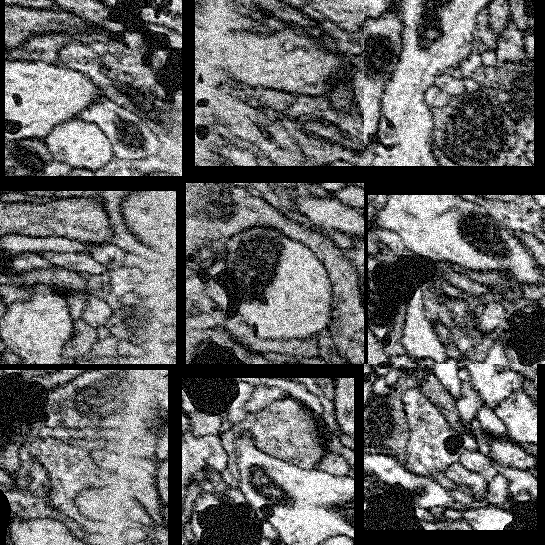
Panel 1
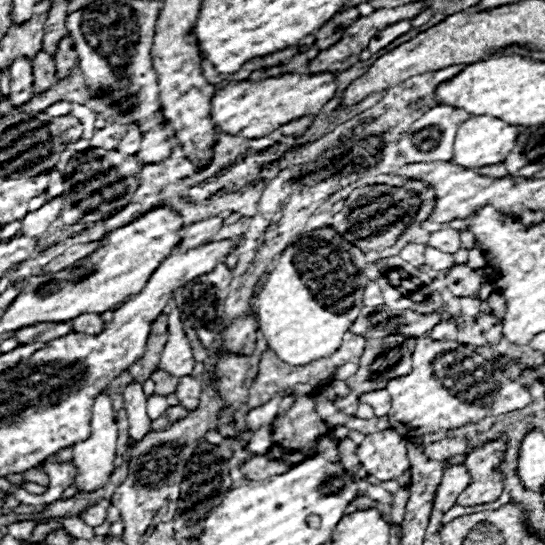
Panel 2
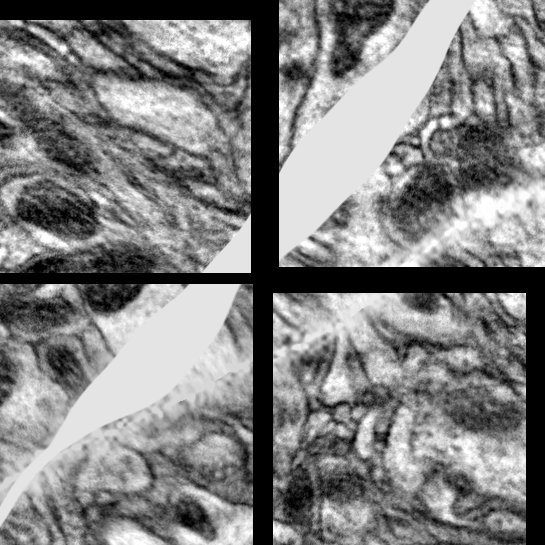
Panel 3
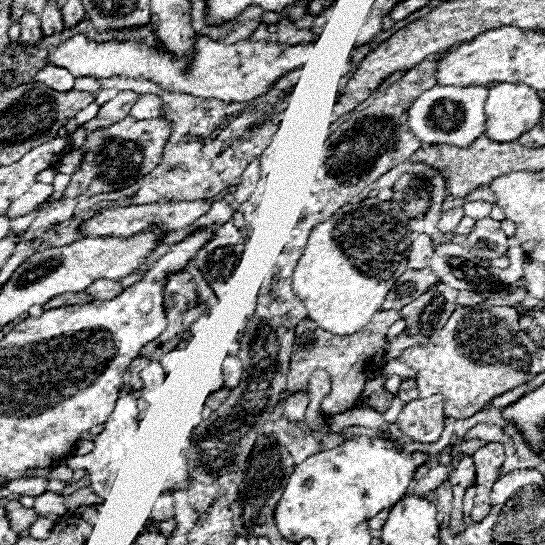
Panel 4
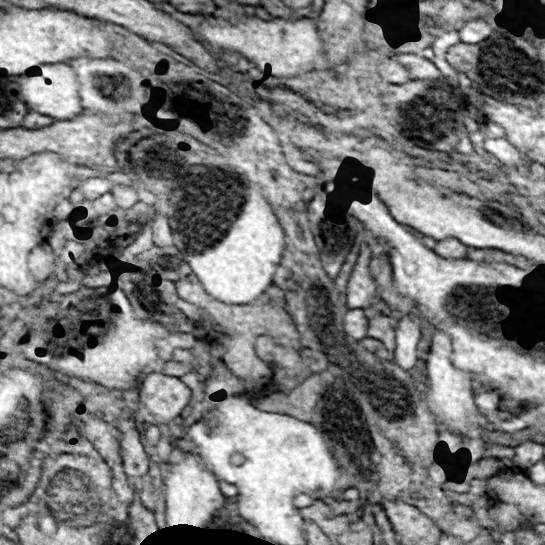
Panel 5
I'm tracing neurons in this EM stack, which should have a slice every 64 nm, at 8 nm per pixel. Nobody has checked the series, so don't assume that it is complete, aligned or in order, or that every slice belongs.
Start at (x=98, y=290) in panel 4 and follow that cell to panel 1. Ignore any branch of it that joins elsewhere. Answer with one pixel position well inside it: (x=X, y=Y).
(x=493, y=318)

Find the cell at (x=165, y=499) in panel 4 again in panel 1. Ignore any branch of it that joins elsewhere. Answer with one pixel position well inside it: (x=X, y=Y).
(x=505, y=453)

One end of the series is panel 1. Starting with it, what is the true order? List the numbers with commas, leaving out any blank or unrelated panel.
1, 3, 2, 5, 4

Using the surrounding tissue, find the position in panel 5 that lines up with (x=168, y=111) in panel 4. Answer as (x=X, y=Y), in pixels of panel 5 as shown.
(x=362, y=78)

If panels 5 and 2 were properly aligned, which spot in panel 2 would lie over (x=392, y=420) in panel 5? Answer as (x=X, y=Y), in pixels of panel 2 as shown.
(x=155, y=489)

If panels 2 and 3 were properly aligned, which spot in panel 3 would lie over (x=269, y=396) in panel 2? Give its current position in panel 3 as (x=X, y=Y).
(x=246, y=423)

